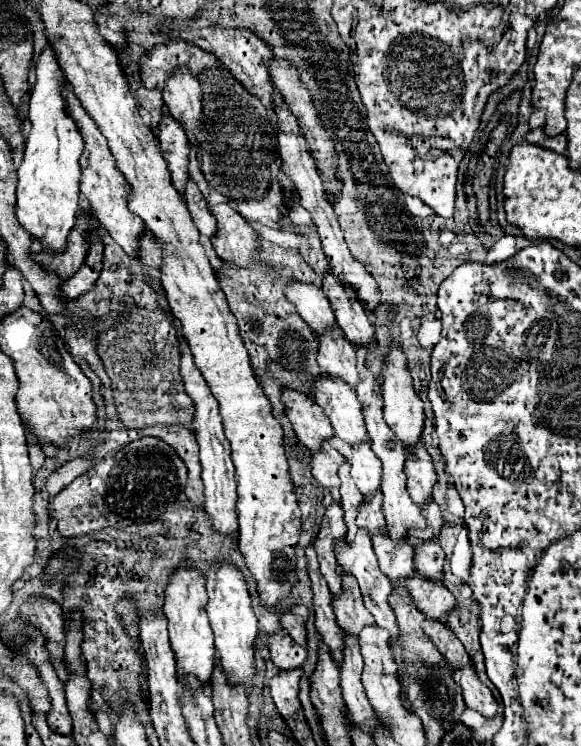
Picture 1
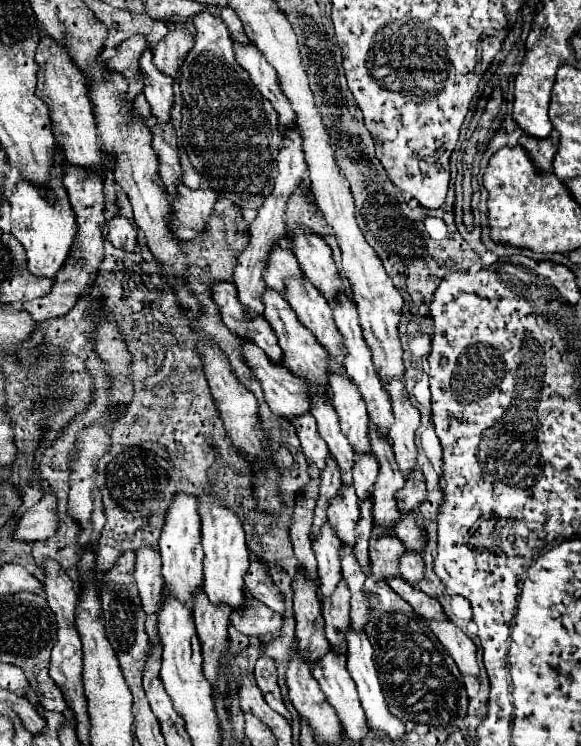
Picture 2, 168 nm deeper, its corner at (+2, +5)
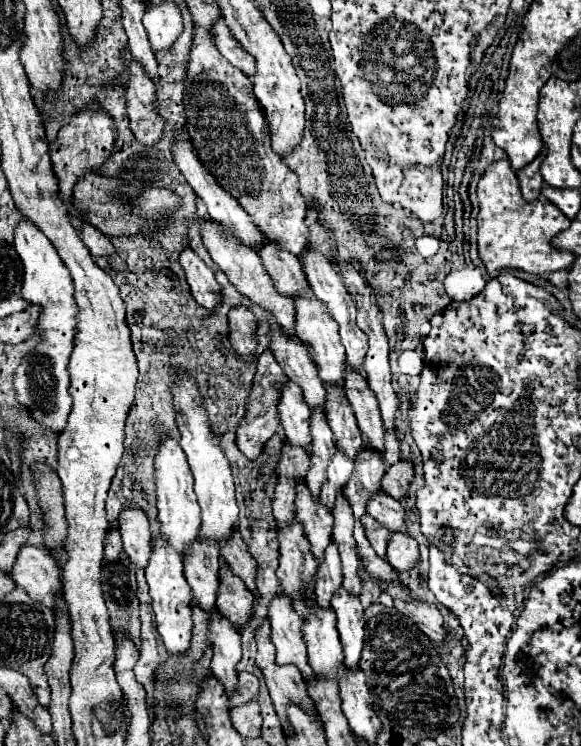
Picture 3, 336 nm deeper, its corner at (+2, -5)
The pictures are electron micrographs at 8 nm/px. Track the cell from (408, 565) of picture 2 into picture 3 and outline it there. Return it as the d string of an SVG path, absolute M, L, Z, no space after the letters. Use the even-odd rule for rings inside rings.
M390 534L386 560L392 564L394 570L406 572L418 564L418 542L408 534Z

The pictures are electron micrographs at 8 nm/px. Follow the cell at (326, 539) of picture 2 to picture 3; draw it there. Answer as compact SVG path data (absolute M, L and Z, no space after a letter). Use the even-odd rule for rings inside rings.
M306 484L298 486L294 504L296 504L296 518L304 526L304 534L312 546L312 554L316 556L318 562L322 562L322 554L326 552L326 546L332 542L334 518L320 502L312 500Z

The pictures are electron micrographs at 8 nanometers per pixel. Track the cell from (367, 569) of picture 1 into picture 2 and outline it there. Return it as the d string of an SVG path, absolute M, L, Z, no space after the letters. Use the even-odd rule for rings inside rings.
M342 486L328 502L328 522L346 544L354 544L354 524L358 520L358 496L354 486Z

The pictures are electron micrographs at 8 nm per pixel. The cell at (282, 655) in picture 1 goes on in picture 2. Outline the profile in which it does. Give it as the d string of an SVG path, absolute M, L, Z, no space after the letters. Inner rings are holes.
M244 588L244 604L242 608L232 610L230 622L238 632L246 636L258 636L260 640L272 640L278 636L278 630L282 626L282 616L270 610L266 604L252 598L248 590Z

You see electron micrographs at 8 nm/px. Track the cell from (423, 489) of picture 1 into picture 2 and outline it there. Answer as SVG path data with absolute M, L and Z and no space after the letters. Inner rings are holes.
M388 380L384 382L384 390L390 394L394 414L394 424L390 426L392 448L396 454L396 462L402 468L402 474L408 476L410 470L416 466L414 432L420 426L420 412L410 404L404 380Z

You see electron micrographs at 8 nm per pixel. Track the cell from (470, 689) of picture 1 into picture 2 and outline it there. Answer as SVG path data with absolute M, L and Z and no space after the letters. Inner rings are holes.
M428 620L432 632L436 638L444 644L444 648L450 652L454 662L458 664L460 672L478 674L478 662L476 662L476 646L474 642L450 620Z

